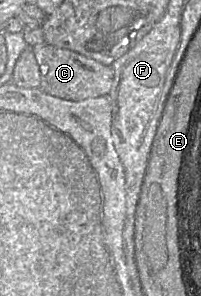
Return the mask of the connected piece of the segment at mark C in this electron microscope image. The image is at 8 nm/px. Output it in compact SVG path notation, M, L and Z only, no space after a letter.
M46 43L38 44L30 49L40 69L40 88L47 94L69 101L82 101L109 94L114 77L111 66Z

